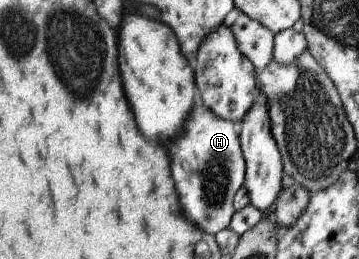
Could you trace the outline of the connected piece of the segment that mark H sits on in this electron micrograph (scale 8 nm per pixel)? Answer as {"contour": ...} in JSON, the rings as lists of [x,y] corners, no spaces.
{"contour":[[[200,102],[193,105],[189,115],[183,137],[171,143],[169,149],[173,181],[187,221],[205,233],[216,234],[231,223],[236,212],[234,195],[245,181],[246,163],[240,146],[241,124],[217,117]]]}

